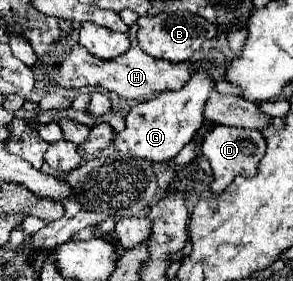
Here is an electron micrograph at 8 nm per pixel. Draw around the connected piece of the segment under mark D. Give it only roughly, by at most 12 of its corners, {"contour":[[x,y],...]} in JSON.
{"contour":[[214,126],[202,154],[214,170],[210,192],[252,176],[266,152],[260,130]]}

